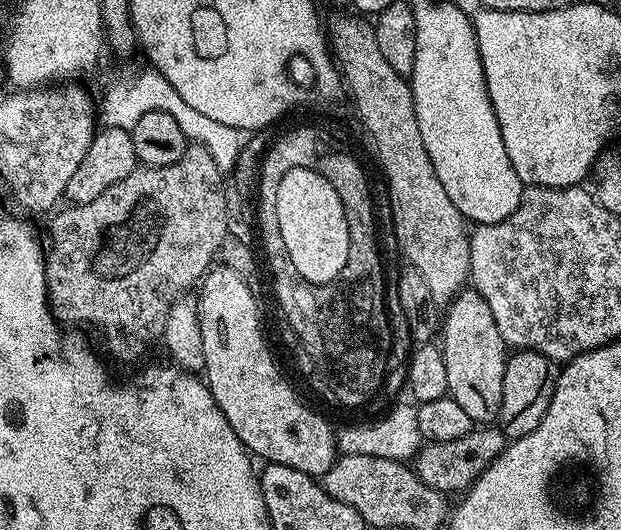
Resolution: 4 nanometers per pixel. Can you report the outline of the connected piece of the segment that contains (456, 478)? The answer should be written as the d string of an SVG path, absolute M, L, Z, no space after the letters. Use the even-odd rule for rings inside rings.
M476 427L468 435L463 435L461 439L448 439L447 441L423 444L422 448L418 450L417 457L413 458L412 468L418 474L419 479L428 483L428 487L438 489L444 495L451 495L450 493L458 495L473 485L475 479L502 454L507 444L508 438L502 434L501 429L497 427Z

